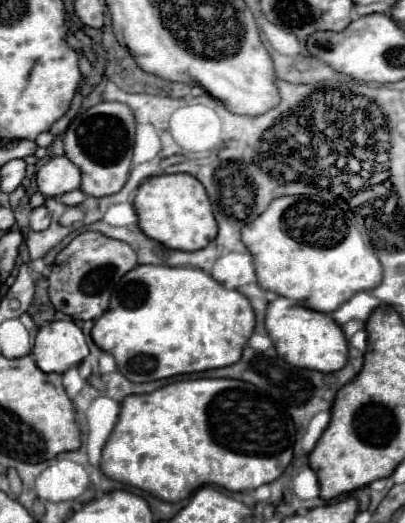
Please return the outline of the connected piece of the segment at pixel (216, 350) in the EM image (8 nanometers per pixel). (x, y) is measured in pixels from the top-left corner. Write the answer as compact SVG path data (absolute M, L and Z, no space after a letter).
M137 265L121 279L113 295L113 303L95 321L91 337L99 349L115 357L121 375L125 375L129 381L135 383L147 383L237 363L253 329L255 329L255 313L249 299L239 291L225 289L209 273L189 267Z

